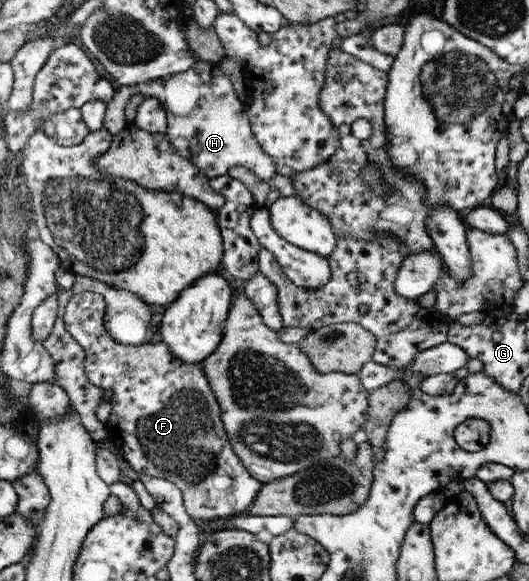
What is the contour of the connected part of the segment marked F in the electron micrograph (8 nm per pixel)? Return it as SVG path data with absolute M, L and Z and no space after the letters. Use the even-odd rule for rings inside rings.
M82 292L81 294L73 295L73 297L70 298L69 305L65 307L65 328L72 333L73 338L76 339L85 350L84 362L90 381L100 387L113 391L113 396L111 397L112 411L110 417L105 421L107 432L109 433L107 435L109 441L118 449L118 452L125 458L125 461L131 465L134 471L158 479L171 481L174 485L178 486L178 489L181 489L183 495L185 510L188 512L190 518L199 524L216 519L225 521L226 519L232 518L235 513L240 513L244 510L247 511L248 507L252 506L252 503L256 501L256 497L260 493L263 484L261 480L254 479L254 477L248 473L241 459L234 453L232 444L228 439L227 431L221 420L221 407L217 397L214 395L211 383L202 365L184 363L170 351L170 347L165 343L145 343L137 346L127 346L118 343L108 332L105 332L105 307L105 301L99 293Z

